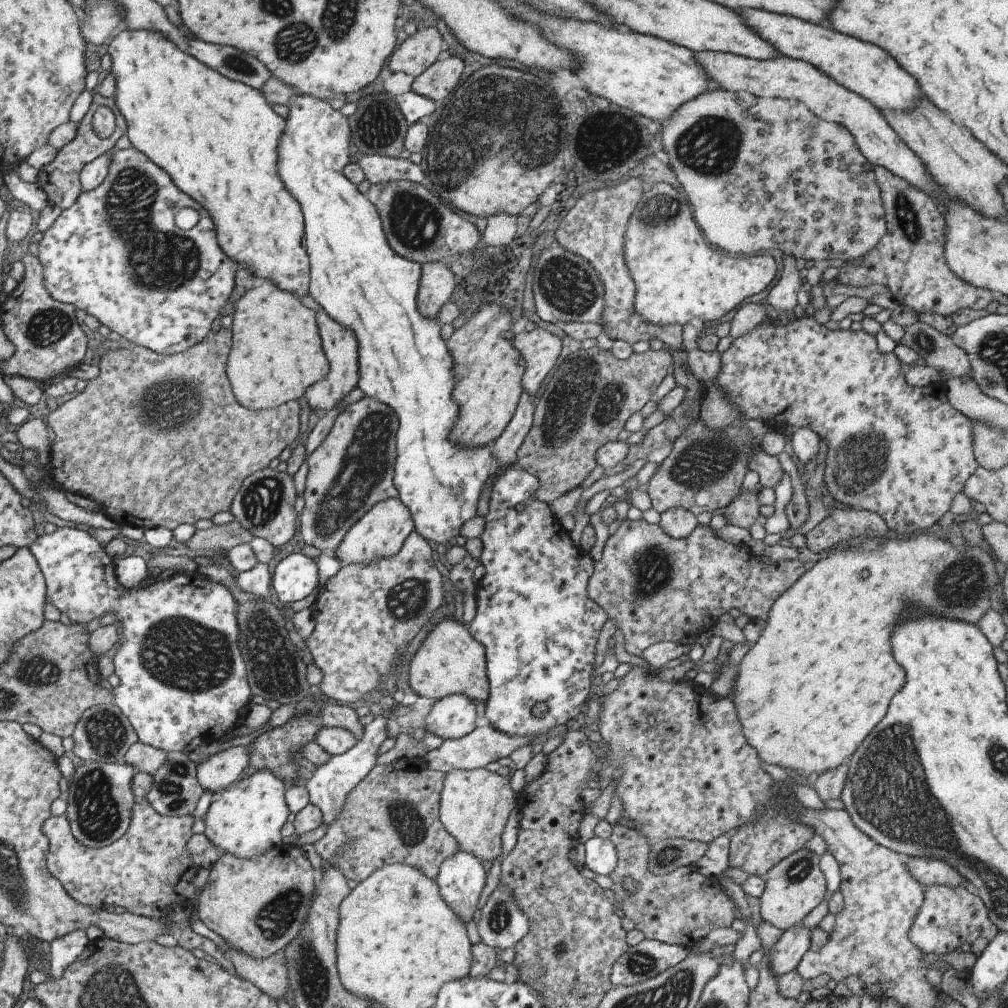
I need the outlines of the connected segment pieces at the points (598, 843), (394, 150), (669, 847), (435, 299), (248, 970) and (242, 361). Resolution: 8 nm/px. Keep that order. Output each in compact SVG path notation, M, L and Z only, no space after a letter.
M592 837L584 843L585 866L597 874L609 875L618 862L615 844L608 838Z
M383 92L368 95L358 101L357 105L358 109L348 119L355 152L360 155L400 156L400 152L405 149L405 134L410 124L400 112L392 94Z
M686 838L662 839L651 843L648 870L655 875L669 875L680 867L696 867L710 843Z
M446 262L421 265L421 281L417 292L417 309L427 319L436 319L440 309L454 294L455 274Z
M227 942L226 947L231 952L222 951L222 953L232 962L239 975L254 983L260 991L274 1000L285 998L284 994L286 994L286 988L289 987L289 980L283 950L267 959L254 960L248 955L242 955L236 949L232 949Z
M257 281L237 302L231 324L231 349L226 370L234 396L248 410L268 410L288 401L297 401L307 388L321 381L329 371L315 312L308 310L295 295L280 290L270 281Z

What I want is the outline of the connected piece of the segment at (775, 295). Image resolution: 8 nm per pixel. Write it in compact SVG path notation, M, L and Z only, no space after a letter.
M788 255L784 258L784 268L780 280L778 280L778 283L770 290L766 299L779 311L781 319L790 317L788 314L783 315L783 312L792 312L792 309L798 310L796 308L796 306L799 306L796 303L796 295L802 288L801 284L804 272L798 270L796 259L794 255Z

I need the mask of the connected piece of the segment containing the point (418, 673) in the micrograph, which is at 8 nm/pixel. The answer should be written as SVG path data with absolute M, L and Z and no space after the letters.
M452 617L434 628L412 658L409 667L409 686L420 696L441 699L450 695L464 695L475 703L485 704L489 699L484 645L470 634L466 625Z

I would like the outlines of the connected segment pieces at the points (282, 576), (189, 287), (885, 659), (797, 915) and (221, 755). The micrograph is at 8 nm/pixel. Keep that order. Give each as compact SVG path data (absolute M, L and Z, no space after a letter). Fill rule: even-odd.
M301 553L284 558L275 568L272 585L280 602L289 606L314 592L319 584L318 565Z
M134 147L114 150L112 162L104 182L91 191L83 191L73 202L72 206L63 209L60 216L39 240L37 257L43 266L43 281L46 290L54 300L71 304L75 308L81 308L87 314L96 316L101 324L104 324L110 330L114 330L120 336L130 340L130 342L135 342L137 345L154 351L159 355L173 355L184 352L188 347L200 342L210 330L217 326L215 320L219 315L220 309L229 302L228 299L234 288L234 276L236 276L236 271L241 268L231 258L228 258L228 255L224 254L224 251L220 248L214 232L212 218L206 214L206 210L198 202L194 202L192 198L186 196L184 192L180 192L164 170L160 170L156 164L152 164L152 161L145 154L142 154ZM182 208L194 208L202 216L200 222L191 229L183 230L174 224L174 216Z
M922 532L921 534L915 534L909 536L909 540L905 540L904 537L898 537L896 535L890 538L883 538L886 540L890 540L890 542L886 542L884 546L880 546L880 548L874 548L874 550L862 550L862 549L851 549L847 550L846 548L849 547L848 544L844 545L842 550L838 550L838 552L834 552L834 554L830 554L828 558L824 558L819 560L813 567L807 569L806 572L788 589L786 592L783 592L777 599L776 602L772 605L772 608L769 610L768 618L766 622L764 622L764 630L760 637L758 638L757 642L751 644L750 650L744 655L742 662L739 664L737 673L738 677L736 679L734 688L734 700L731 700L734 703L736 709L736 716L740 721L740 724L743 728L743 733L746 739L746 742L754 750L756 750L757 755L761 761L766 762L766 764L776 764L776 766L781 766L782 768L788 768L788 770L796 770L800 774L800 776L812 776L812 774L822 774L826 773L829 770L834 770L838 768L840 765L847 764L848 760L850 760L851 756L858 750L858 747L864 742L864 739L872 732L872 729L875 728L876 724L878 724L883 718L884 715L887 713L890 701L892 700L893 694L896 694L896 691L903 685L905 674L904 670L896 664L896 660L892 658L892 652L890 652L890 632L892 632L892 626L894 626L894 622L896 622L896 618L900 618L900 612L906 609L924 609L929 613L944 615L945 617L956 619L957 621L964 621L965 623L972 623L977 624L977 620L988 610L991 608L991 602L994 598L999 596L999 585L1000 585L1000 578L995 571L994 564L996 560L992 558L987 552L983 552L978 548L974 548L973 550L965 551L964 554L960 548L956 548L954 544L950 543L950 541L943 540L938 538L936 534L926 534Z
M804 847L782 859L765 874L765 887L759 896L760 914L764 923L785 931L798 925L824 900L826 881L818 866L819 862L820 857Z
M249 739L224 747L197 764L198 782L204 789L212 790L213 796L230 788L244 774L249 763L249 746L245 743L249 743Z

